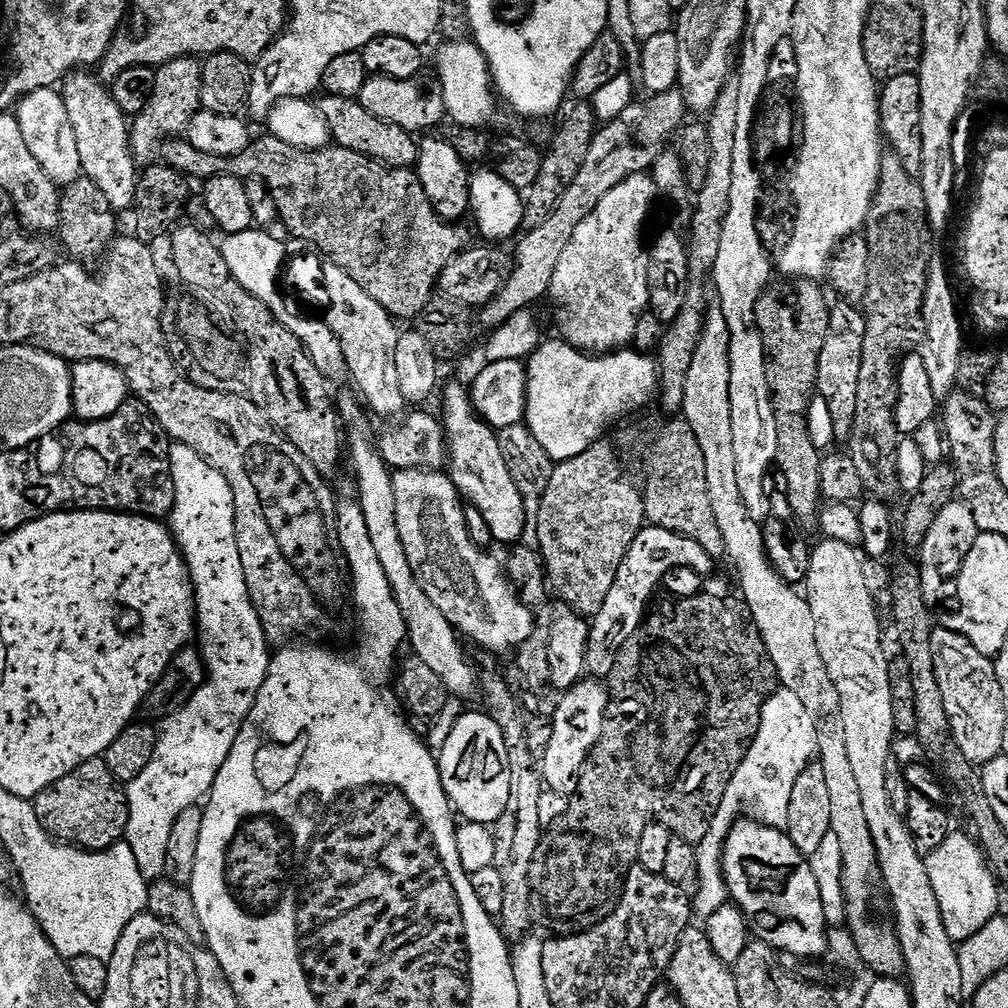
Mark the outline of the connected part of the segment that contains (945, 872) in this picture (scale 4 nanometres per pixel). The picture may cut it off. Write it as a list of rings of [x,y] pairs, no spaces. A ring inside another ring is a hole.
[[[949,831],[946,842],[942,842],[938,850],[927,853],[924,862],[926,874],[930,874],[930,886],[934,886],[934,895],[942,910],[942,922],[946,922],[946,934],[957,942],[978,934],[978,930],[1001,911],[1002,892],[988,866],[988,859],[979,843],[965,832]]]

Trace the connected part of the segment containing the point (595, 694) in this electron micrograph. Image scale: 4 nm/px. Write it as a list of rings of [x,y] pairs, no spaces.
[[[581,682],[563,693],[558,701],[550,746],[542,759],[543,777],[547,791],[571,798],[578,790],[578,782],[589,755],[602,738],[604,719],[608,716],[608,690],[600,682]]]

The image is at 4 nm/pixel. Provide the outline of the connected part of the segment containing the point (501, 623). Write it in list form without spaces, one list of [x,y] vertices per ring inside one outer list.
[[[405,468],[397,471],[392,477],[394,482],[394,496],[398,498],[398,532],[402,534],[402,544],[406,546],[406,556],[410,558],[410,568],[414,570],[414,578],[418,578],[418,586],[422,586],[422,590],[426,590],[426,595],[430,597],[430,602],[434,602],[434,606],[438,606],[438,610],[442,610],[442,614],[446,614],[446,622],[450,622],[456,627],[457,633],[461,637],[473,640],[476,644],[481,644],[481,649],[487,650],[492,654],[501,654],[500,652],[511,653],[517,649],[528,636],[531,636],[534,629],[533,613],[527,604],[520,601],[520,597],[515,588],[512,587],[511,580],[503,563],[500,564],[491,556],[492,552],[482,549],[471,540],[471,534],[468,533],[467,518],[465,516],[466,508],[462,503],[460,491],[454,486],[451,475],[439,472],[425,472],[422,468]]]

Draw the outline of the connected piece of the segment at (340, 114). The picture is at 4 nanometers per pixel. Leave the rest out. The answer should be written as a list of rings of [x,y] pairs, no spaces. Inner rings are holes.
[[[327,94],[321,95],[321,97],[321,100],[318,100],[320,113],[326,118],[326,122],[332,131],[332,140],[339,147],[349,148],[358,154],[369,156],[371,160],[380,160],[384,164],[389,164],[391,168],[415,169],[416,161],[420,159],[420,146],[413,133],[402,130],[402,126],[394,126],[382,118],[374,118],[374,114],[370,114],[360,105],[359,99],[346,96],[329,96]]]

